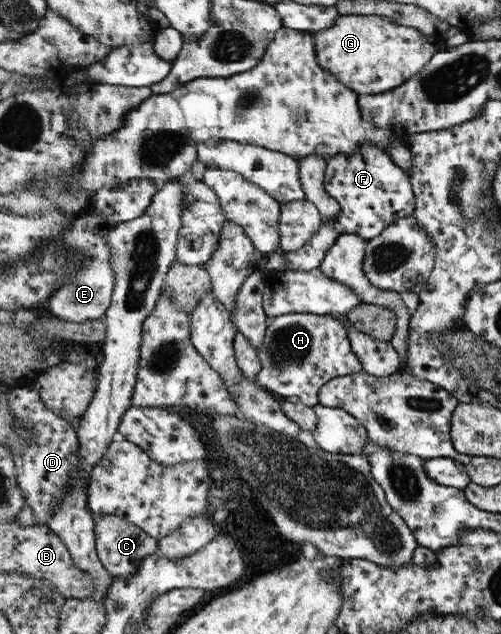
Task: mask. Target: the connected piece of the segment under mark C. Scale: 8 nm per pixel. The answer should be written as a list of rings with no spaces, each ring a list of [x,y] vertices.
[[[96,515],[96,520],[98,550],[105,567],[113,577],[135,574],[145,558],[160,553],[159,539],[149,535],[145,528],[136,524],[127,524],[123,517],[117,515]]]

